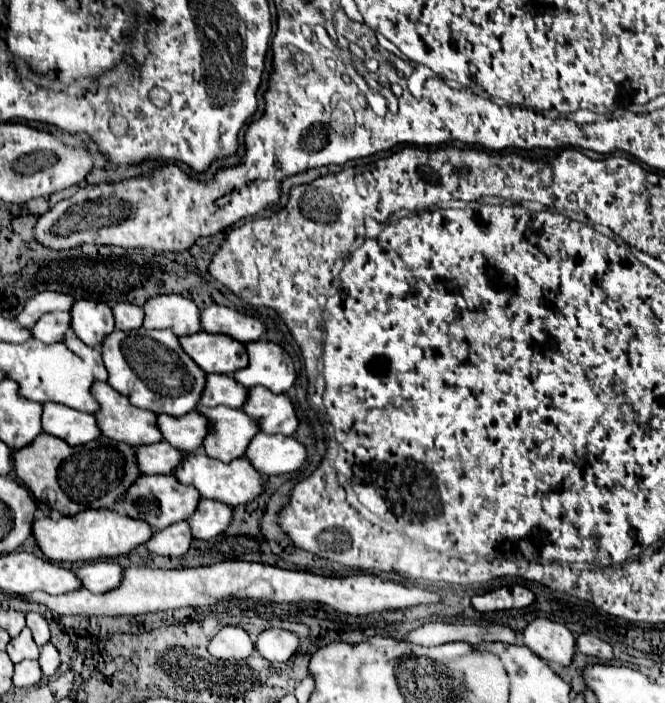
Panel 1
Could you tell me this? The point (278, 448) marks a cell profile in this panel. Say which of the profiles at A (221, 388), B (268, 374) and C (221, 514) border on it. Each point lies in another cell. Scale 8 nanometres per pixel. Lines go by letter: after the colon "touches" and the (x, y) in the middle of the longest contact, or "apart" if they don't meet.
A: apart
B: apart
C: apart

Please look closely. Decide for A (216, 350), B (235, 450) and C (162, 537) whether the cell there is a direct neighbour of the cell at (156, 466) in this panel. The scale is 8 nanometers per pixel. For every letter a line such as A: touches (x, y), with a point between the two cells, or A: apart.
A: apart
B: apart
C: apart

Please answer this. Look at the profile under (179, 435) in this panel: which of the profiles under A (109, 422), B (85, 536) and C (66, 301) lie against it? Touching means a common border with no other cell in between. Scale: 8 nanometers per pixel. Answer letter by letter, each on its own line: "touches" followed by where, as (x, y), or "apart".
A: touches (159, 428)
B: apart
C: apart

